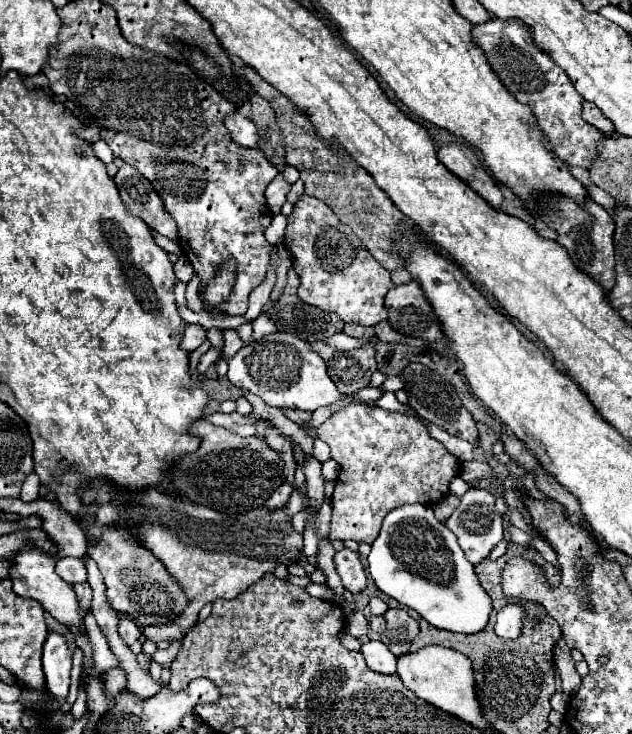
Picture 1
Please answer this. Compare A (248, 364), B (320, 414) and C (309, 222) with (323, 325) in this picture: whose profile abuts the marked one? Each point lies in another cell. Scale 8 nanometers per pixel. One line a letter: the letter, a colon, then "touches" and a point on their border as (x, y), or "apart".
A: touches (294, 336)
B: apart
C: touches (310, 304)

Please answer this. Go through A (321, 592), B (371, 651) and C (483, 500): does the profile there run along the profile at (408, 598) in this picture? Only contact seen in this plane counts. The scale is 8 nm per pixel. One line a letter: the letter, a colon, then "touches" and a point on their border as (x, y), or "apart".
A: apart
B: apart
C: touches (458, 543)

